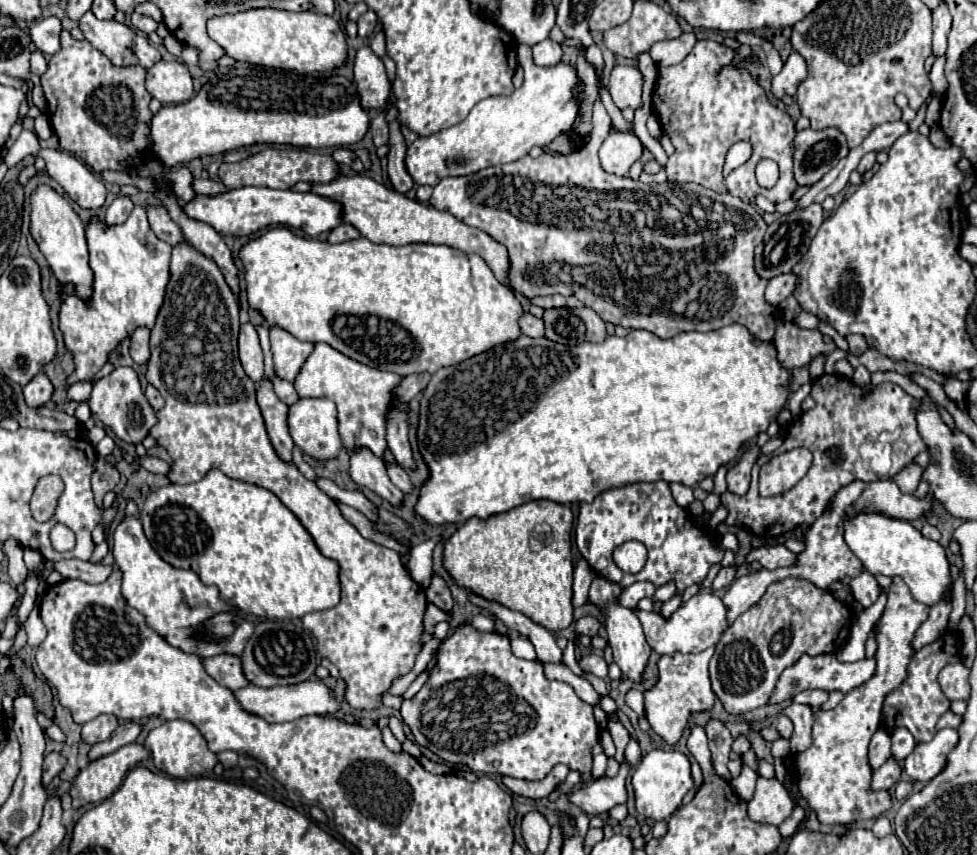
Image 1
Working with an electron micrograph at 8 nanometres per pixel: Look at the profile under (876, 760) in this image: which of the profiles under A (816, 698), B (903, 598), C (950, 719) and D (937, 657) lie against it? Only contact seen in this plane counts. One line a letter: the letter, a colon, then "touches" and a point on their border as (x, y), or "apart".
A: apart
B: touches (868, 749)
C: apart
D: touches (885, 730)

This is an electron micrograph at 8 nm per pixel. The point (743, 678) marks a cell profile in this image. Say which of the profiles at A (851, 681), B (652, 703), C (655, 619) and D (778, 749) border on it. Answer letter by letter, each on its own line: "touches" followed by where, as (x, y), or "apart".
A: touches (791, 665)
B: touches (708, 674)
C: touches (721, 635)
D: apart

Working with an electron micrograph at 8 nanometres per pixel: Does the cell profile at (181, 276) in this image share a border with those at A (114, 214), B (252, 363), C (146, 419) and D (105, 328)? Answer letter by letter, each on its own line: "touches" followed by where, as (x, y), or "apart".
A: apart
B: touches (239, 358)
C: touches (153, 424)
D: touches (165, 288)

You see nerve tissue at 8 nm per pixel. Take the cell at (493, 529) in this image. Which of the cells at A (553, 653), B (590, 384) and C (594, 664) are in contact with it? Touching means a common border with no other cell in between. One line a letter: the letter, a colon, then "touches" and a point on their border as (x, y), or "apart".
A: touches (514, 610)
B: touches (514, 507)
C: apart

